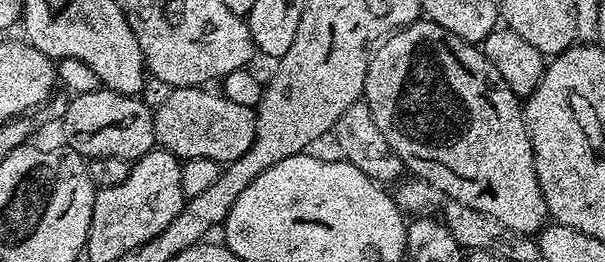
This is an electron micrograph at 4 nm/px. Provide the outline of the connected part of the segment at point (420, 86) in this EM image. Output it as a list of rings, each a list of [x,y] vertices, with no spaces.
[[[425,17],[419,18],[418,22],[410,23],[406,27],[401,27],[394,34],[387,35],[381,43],[373,48],[368,73],[364,77],[362,94],[364,102],[372,113],[372,121],[376,121],[380,133],[384,133],[388,145],[400,157],[403,168],[411,176],[423,179],[425,183],[430,184],[435,192],[443,191],[441,194],[447,199],[455,199],[466,207],[480,209],[480,213],[488,213],[488,217],[492,217],[496,222],[502,223],[505,227],[515,230],[517,233],[534,237],[543,227],[547,226],[550,210],[544,201],[540,181],[536,177],[534,150],[530,140],[530,128],[526,125],[523,104],[520,102],[519,96],[514,95],[512,89],[508,89],[508,85],[504,82],[504,77],[500,77],[496,65],[492,65],[492,61],[488,61],[486,54],[475,44],[456,37],[456,33],[448,33],[448,29],[430,22]]]

